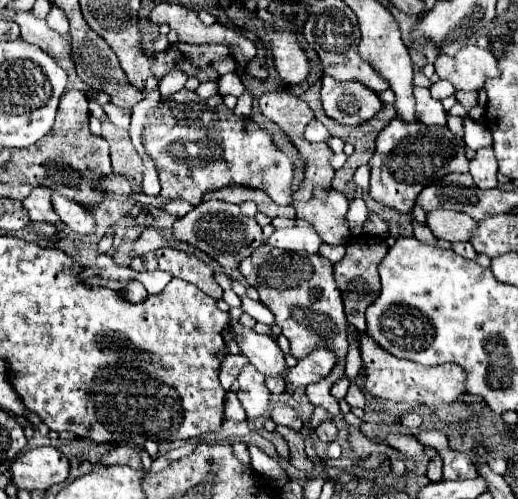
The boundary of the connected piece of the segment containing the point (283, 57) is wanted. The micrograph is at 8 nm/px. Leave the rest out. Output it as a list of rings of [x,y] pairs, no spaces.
[[[270,32],[274,64],[280,78],[288,84],[300,84],[310,74],[306,52],[296,42],[294,32]]]

